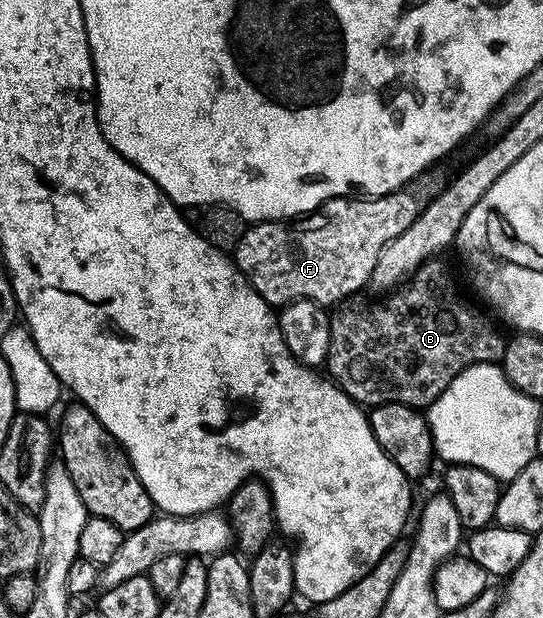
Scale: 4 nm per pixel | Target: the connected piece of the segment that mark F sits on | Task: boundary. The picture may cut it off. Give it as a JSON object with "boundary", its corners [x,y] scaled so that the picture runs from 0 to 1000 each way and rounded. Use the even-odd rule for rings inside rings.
{"boundary":[[[773,294],[748,299],[737,307],[722,307],[716,314],[606,320],[575,346],[460,364],[444,380],[433,406],[436,435],[466,461],[470,472],[477,472],[477,479],[484,479],[484,485],[492,485],[505,498],[521,497],[541,482],[564,482],[600,498],[619,497],[648,484],[643,481],[656,469],[680,463],[680,448],[698,421],[702,403],[727,388],[735,375],[748,372],[772,350],[785,324],[799,319],[801,306],[797,307],[796,298]]]}

